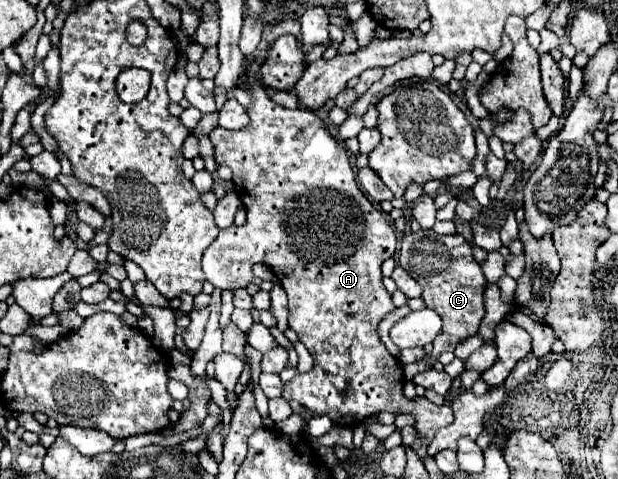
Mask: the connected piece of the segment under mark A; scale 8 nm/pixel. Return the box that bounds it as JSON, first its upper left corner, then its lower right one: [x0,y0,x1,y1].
[201,55,453,461]

